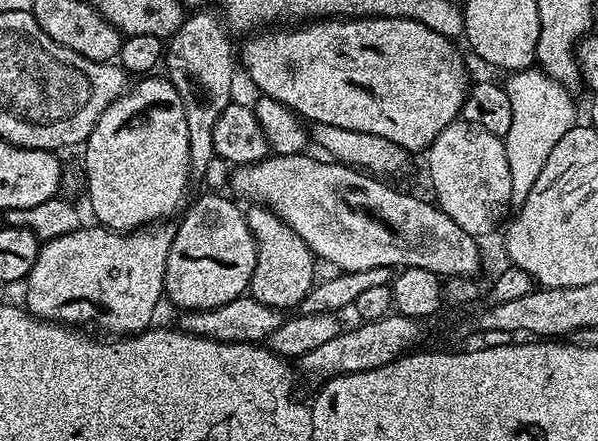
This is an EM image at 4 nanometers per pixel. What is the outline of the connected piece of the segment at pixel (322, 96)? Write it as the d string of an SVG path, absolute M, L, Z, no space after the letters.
M352 17L349 19L315 19L309 23L299 24L297 27L278 27L273 31L258 31L249 38L250 42L240 49L240 65L246 68L250 81L259 90L263 97L271 97L288 108L293 109L299 117L307 122L318 124L331 124L332 127L347 128L348 131L367 132L381 139L391 140L411 154L426 151L437 136L453 121L459 120L462 104L468 92L468 76L465 69L463 50L457 49L451 38L432 31L419 21L410 17Z

